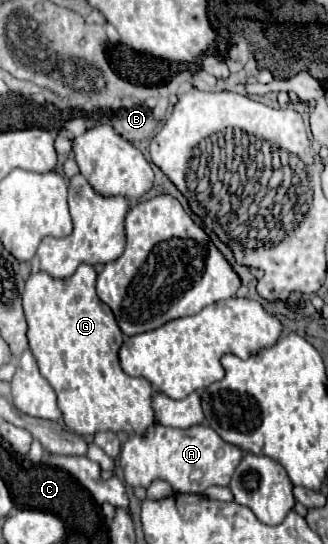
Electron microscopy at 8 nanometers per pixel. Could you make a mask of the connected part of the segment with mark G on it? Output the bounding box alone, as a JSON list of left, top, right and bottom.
[23,264,155,436]

